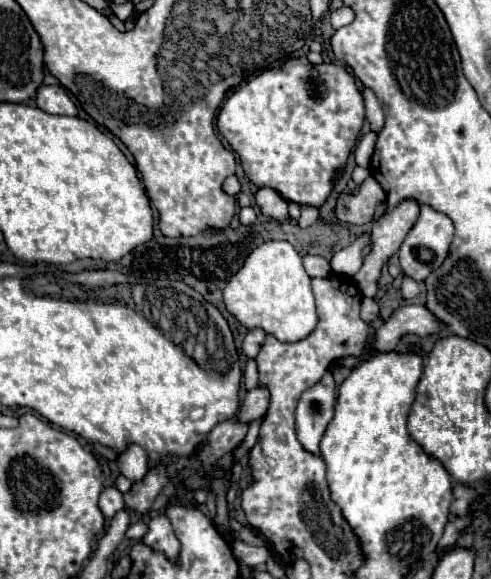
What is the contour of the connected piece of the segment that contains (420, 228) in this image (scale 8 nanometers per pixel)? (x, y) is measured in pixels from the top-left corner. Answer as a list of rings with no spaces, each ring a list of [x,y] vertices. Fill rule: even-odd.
[[[421,204],[419,220],[415,222],[415,226],[411,228],[411,232],[407,234],[407,238],[403,240],[403,244],[401,244],[399,252],[397,252],[403,274],[413,278],[415,282],[425,282],[427,274],[435,272],[445,262],[451,240],[453,240],[453,222],[445,214],[433,210],[431,206]]]

